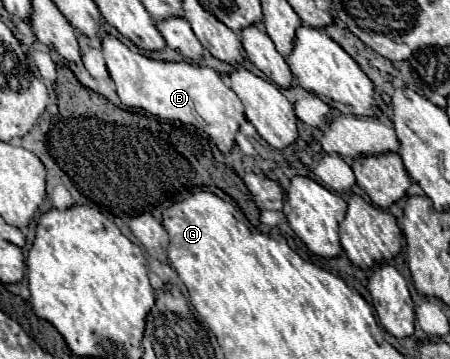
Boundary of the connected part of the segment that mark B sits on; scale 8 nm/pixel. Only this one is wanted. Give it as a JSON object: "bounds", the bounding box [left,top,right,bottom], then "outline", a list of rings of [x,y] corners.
{"bounds":[102,36,246,154],"outline":[[[106,36],[102,40],[102,54],[124,106],[150,112],[158,118],[192,124],[194,128],[206,132],[222,154],[232,150],[236,144],[236,132],[240,130],[240,124],[246,120],[246,116],[240,98],[224,84],[218,72],[192,62],[152,60],[140,52],[132,52],[114,36]]]}

